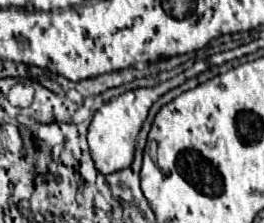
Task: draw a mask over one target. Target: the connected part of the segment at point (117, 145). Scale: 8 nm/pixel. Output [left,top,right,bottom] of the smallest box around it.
[88,68,198,174]

